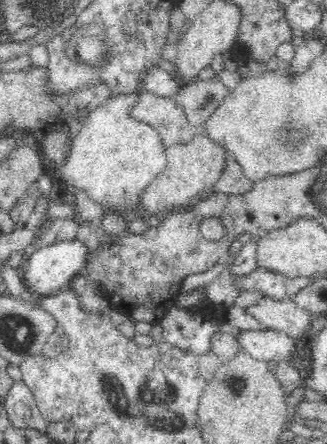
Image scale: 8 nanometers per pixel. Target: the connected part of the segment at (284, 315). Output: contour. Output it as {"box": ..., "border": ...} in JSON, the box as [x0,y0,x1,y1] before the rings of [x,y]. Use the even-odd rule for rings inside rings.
{"box":[244,293,311,339],"border":[[[254,293],[256,301],[246,305],[244,311],[252,315],[262,327],[278,330],[293,339],[300,339],[310,323],[311,313],[298,306],[293,299],[274,299]]]}

